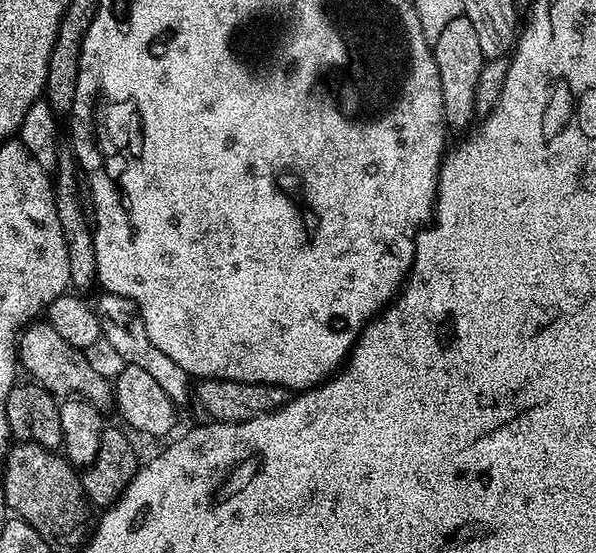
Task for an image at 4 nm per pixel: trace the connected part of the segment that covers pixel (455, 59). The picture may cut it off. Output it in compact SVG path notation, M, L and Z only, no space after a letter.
M466 16L450 20L442 29L440 36L433 42L433 61L440 73L441 104L444 108L446 125L452 131L453 129L466 131L477 118L475 112L477 80L481 80L481 68L485 61L481 43L477 40L477 31L473 28L473 24L469 24Z

